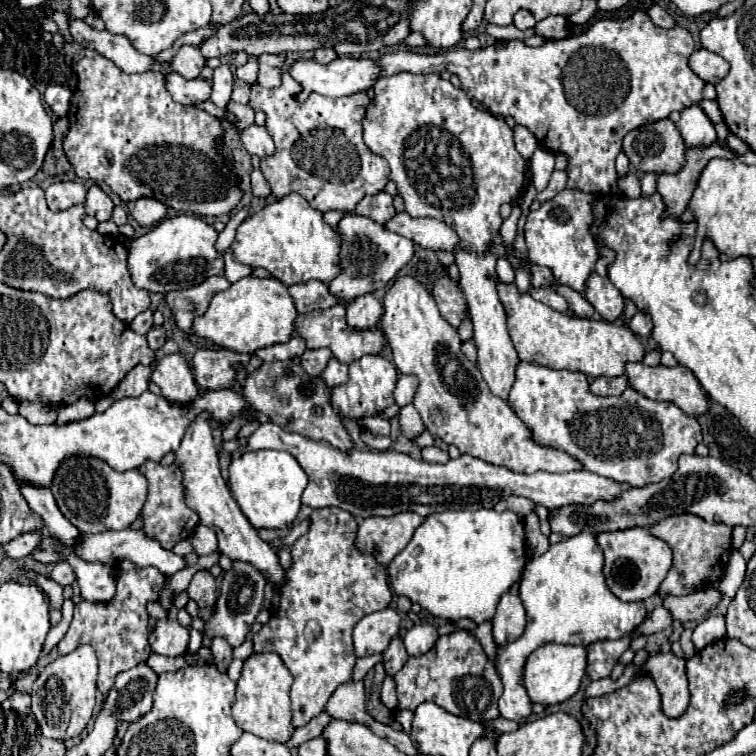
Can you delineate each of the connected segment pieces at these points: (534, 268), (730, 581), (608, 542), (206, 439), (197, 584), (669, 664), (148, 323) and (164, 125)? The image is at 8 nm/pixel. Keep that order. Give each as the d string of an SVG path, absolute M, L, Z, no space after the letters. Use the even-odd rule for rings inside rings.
M530 263L530 281L536 287L550 285L554 281L554 275L552 275L552 271L548 271L548 267L538 267L538 265Z
M734 549L728 561L728 567L724 571L724 577L720 581L720 591L732 599L744 581L744 573L746 573L746 559L742 557L740 551Z
M632 527L624 531L606 531L598 535L598 543L604 551L604 575L610 591L622 601L642 601L658 593L660 583L672 567L672 549L662 539L648 533L644 527Z
M200 415L200 419L196 419L196 423L192 423L192 425L196 425L196 427L190 427L186 431L182 445L174 453L176 465L182 473L182 487L184 487L186 505L200 517L202 525L210 527L218 535L220 553L228 555L230 559L248 561L256 569L260 569L270 581L282 583L284 581L284 569L280 567L276 553L272 551L272 547L266 541L262 541L258 537L256 529L248 523L246 515L240 511L238 503L230 495L230 489L220 475L218 449L214 447L214 441L212 441L212 425L210 425L208 415Z
M198 571L192 581L190 581L190 587L188 587L188 597L192 601L198 603L200 609L204 607L214 607L216 605L216 599L218 599L218 593L216 593L216 583L214 583L214 577L208 573L208 571Z
M672 651L668 653L656 653L650 655L648 661L642 667L656 683L660 695L662 695L662 711L668 717L680 717L684 715L684 711L688 709L690 703L690 691L688 691L688 681L686 681L686 659L684 657L676 657Z
M146 309L146 311L142 311L140 315L136 315L134 321L130 323L130 327L132 327L138 335L146 335L146 333L150 331L150 327L152 327L152 311Z
M90 49L82 51L74 71L78 75L78 85L70 99L70 131L64 139L64 153L80 179L106 183L124 203L150 197L176 213L204 217L228 215L242 201L244 189L240 187L240 179L232 173L226 155L218 149L220 139L224 137L222 123L198 107L176 103L166 89L164 75L154 71L126 75L110 59Z

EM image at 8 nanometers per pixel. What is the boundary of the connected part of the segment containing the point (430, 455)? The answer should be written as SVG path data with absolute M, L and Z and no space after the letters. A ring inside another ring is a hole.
M426 447L426 449L422 449L422 457L428 463L446 463L448 461L448 453L438 449L438 447Z

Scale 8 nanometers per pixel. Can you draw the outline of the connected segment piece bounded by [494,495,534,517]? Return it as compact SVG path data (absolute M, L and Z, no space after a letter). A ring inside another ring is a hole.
M510 495L508 499L502 499L496 507L496 511L516 511L520 517L526 517L532 509L534 509L534 503L530 499L524 499L524 497L518 497L518 495Z

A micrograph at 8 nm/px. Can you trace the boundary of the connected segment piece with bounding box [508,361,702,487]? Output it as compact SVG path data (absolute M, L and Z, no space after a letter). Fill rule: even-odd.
M518 361L516 383L510 391L508 403L512 411L530 429L532 439L538 445L568 451L584 463L586 471L628 483L630 487L644 487L672 477L676 471L678 457L682 453L694 453L696 445L702 441L702 429L696 417L684 415L674 403L648 399L632 387L628 387L628 391L618 397L596 397L590 391L590 383L584 373L554 371L530 361Z

